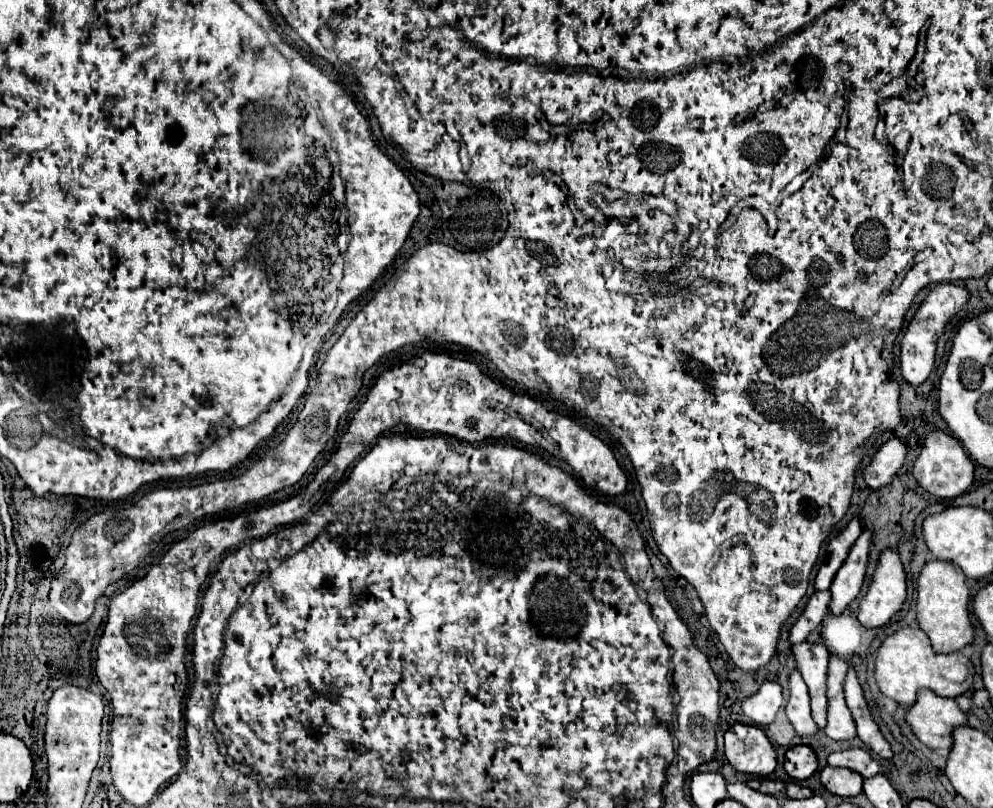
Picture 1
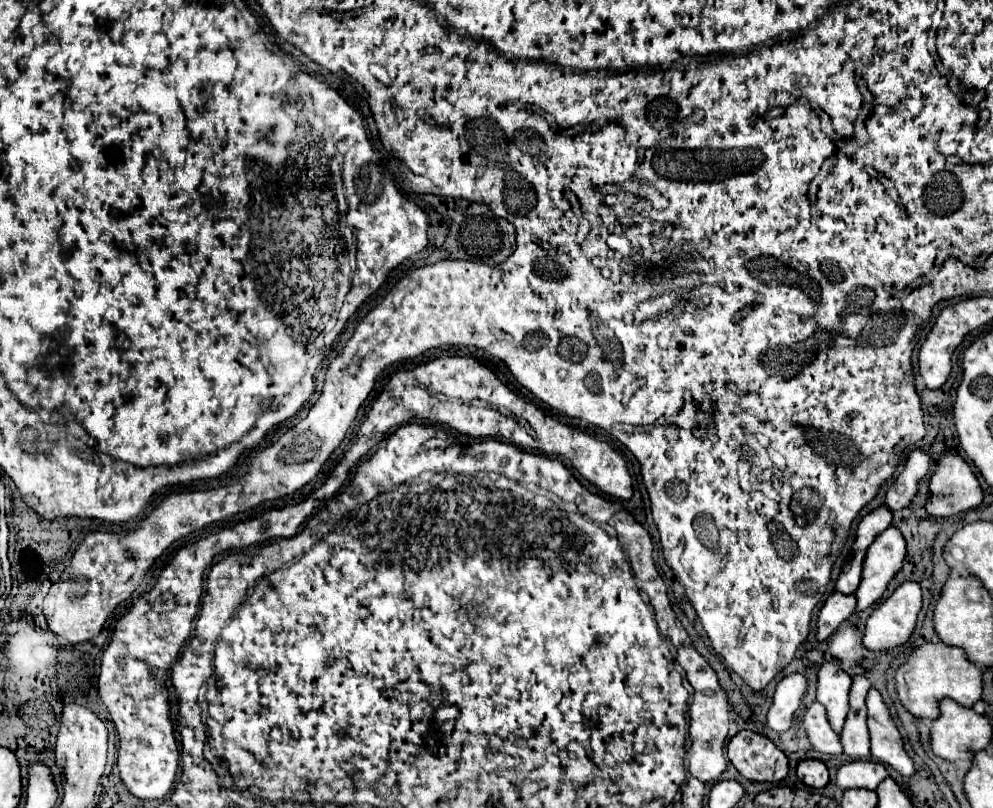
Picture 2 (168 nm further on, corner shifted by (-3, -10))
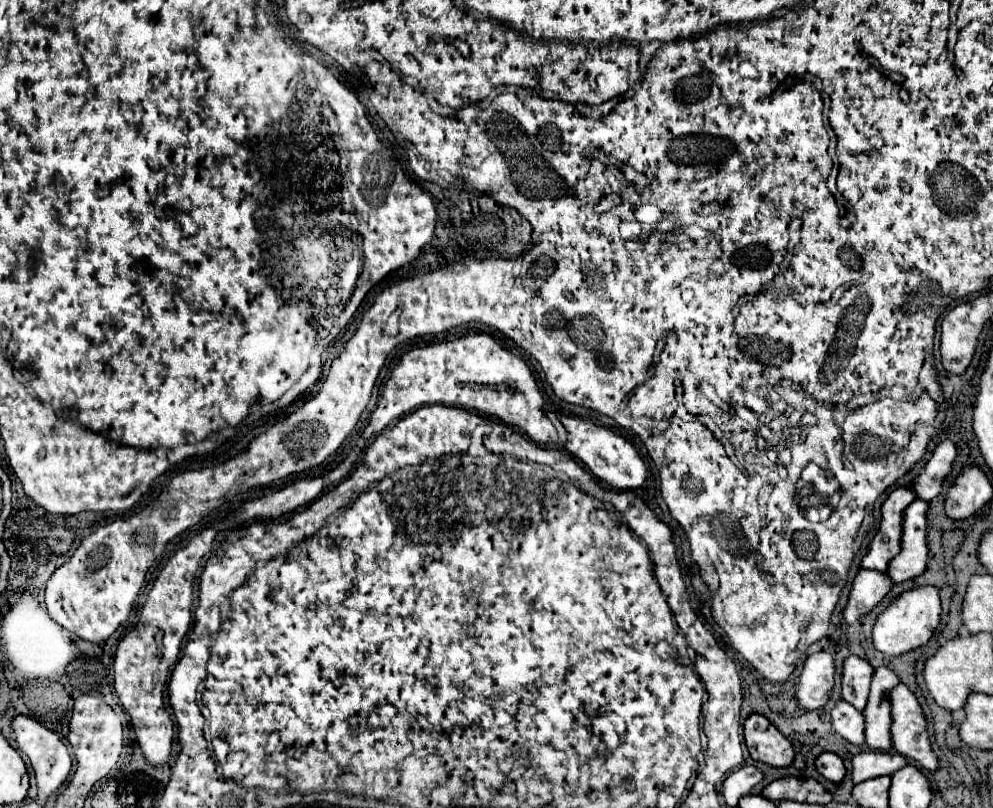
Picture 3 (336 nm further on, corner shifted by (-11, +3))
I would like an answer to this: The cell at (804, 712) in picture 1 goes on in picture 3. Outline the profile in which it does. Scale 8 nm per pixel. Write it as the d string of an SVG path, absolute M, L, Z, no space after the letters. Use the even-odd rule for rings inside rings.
M839 701L833 707L831 719L833 719L833 731L839 733L841 737L845 737L849 743L853 743L853 745L865 743L863 713L857 711L855 707L851 707L847 701Z

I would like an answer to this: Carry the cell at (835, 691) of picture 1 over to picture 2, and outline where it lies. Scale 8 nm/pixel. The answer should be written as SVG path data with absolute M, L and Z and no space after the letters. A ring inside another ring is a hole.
M853 676L851 682L851 696L849 696L849 714L843 724L843 730L839 734L843 752L857 758L869 756L869 732L867 732L867 708L865 708L865 696L871 688L869 680L865 676Z

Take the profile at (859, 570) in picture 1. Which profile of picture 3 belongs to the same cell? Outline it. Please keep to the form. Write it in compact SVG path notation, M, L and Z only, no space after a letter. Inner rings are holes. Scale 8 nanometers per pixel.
M913 501L903 515L903 547L889 563L887 575L895 583L913 579L927 569L927 511L929 501Z

